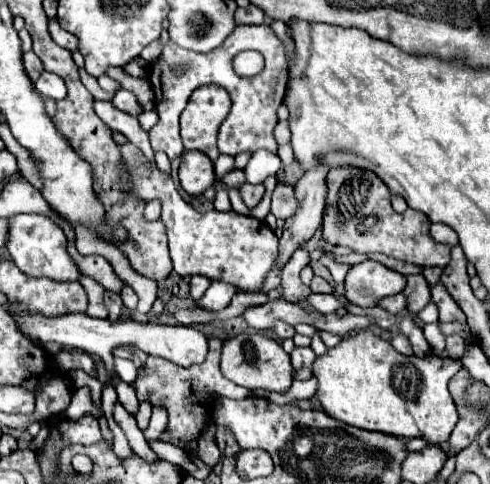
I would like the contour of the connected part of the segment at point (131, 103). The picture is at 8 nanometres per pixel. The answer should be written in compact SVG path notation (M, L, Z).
M127 89L117 91L117 95L113 97L113 103L115 103L117 109L121 109L121 111L125 111L129 115L139 117L143 113L143 107L141 107L141 103L139 103L139 99L137 99L137 95L133 91L127 91Z

